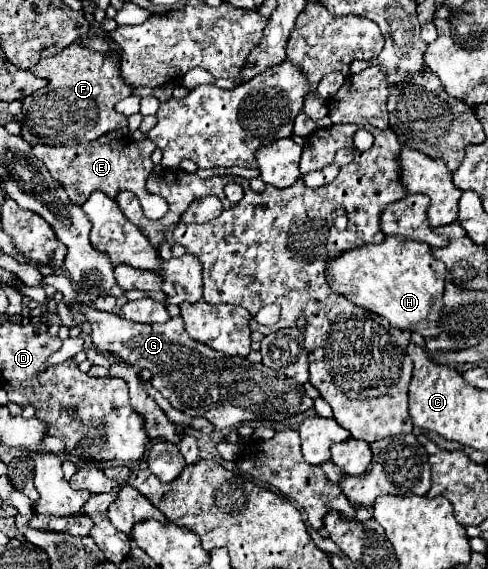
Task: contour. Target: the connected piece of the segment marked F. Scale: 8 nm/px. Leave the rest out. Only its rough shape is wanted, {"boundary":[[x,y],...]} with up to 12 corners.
{"boundary":[[75,41],[39,61],[17,117],[31,145],[127,127],[119,57]]}

